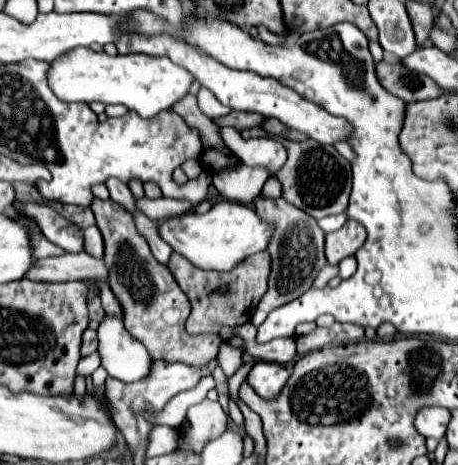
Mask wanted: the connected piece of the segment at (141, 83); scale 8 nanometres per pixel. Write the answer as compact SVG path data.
M77 47L75 51L55 59L49 69L49 87L61 101L101 101L107 105L119 103L143 117L153 117L159 111L171 109L189 93L193 81L195 79L187 69L171 63L167 57L151 57L139 53L111 57L107 53L95 53L87 47Z

